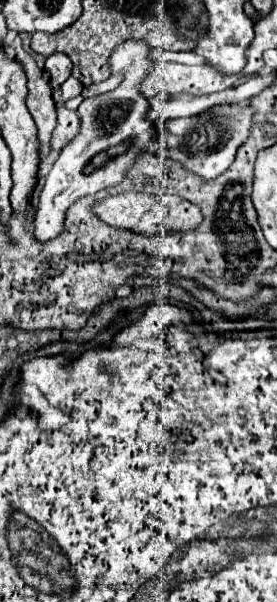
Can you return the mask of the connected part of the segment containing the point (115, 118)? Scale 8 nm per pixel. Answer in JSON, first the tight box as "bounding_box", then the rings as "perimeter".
{"bounding_box":[34,40,160,240],"perimeter":[[[126,40],[118,44],[108,58],[108,66],[112,76],[122,76],[120,86],[112,92],[86,98],[78,106],[80,130],[76,138],[60,150],[38,194],[38,212],[34,222],[34,234],[38,240],[50,240],[58,236],[62,230],[64,212],[70,204],[82,196],[96,194],[104,188],[120,184],[128,176],[128,170],[134,166],[138,156],[150,150],[154,142],[158,142],[160,128],[156,122],[148,120],[150,102],[140,92],[140,84],[156,64],[150,54],[152,46],[142,40]]]}

